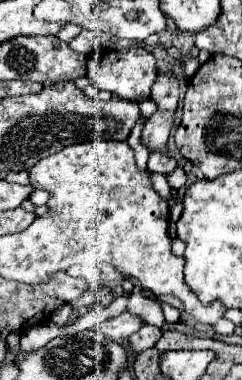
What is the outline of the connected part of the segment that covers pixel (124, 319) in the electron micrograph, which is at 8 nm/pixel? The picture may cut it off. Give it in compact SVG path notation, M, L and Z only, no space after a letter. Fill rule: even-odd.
M126 310L121 313L119 317L101 323L99 331L101 331L107 339L113 339L115 343L125 343L127 337L129 337L131 333L135 333L141 325L143 325L143 319ZM121 339L123 339L123 341L121 341Z

